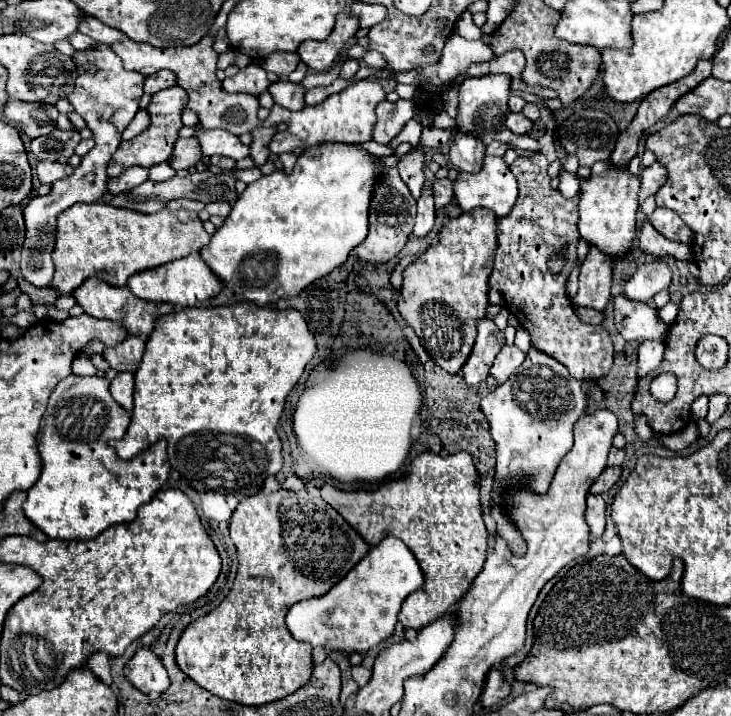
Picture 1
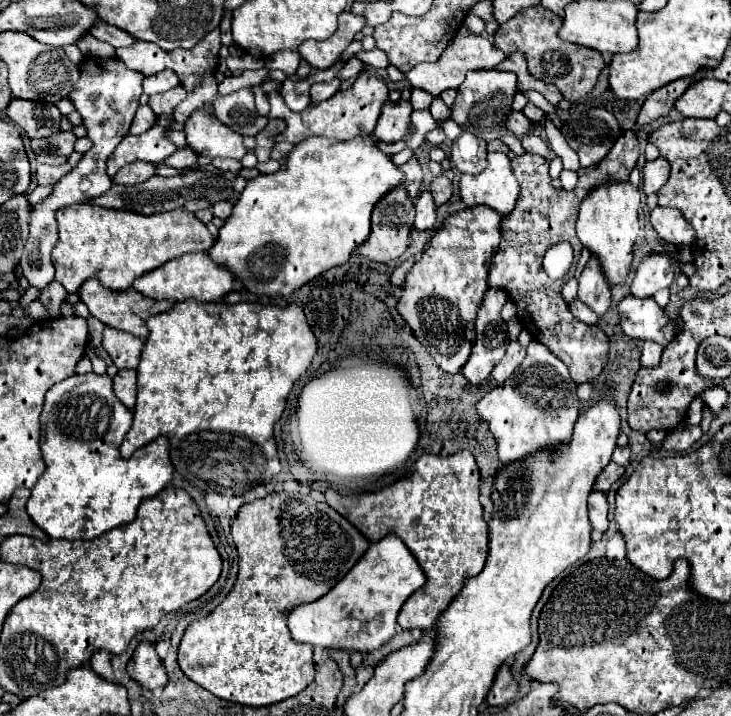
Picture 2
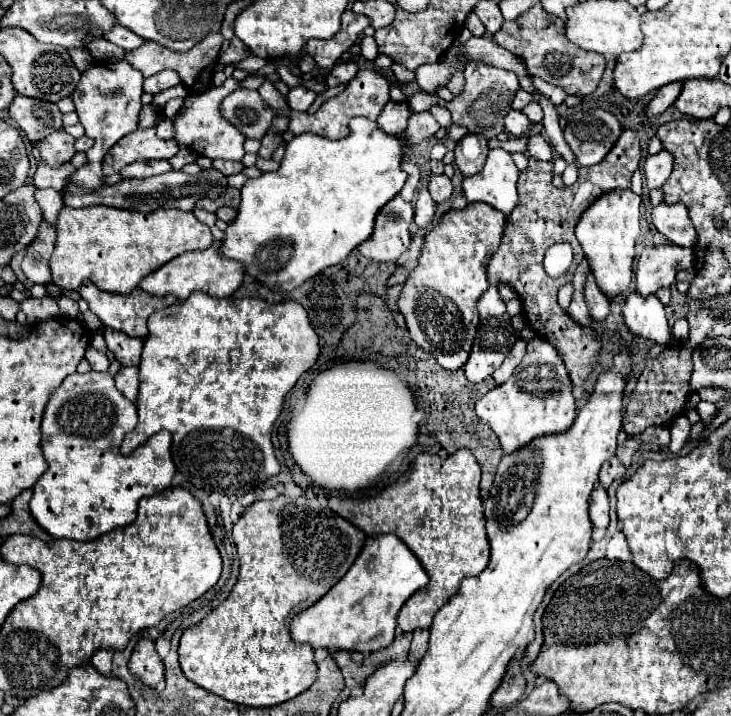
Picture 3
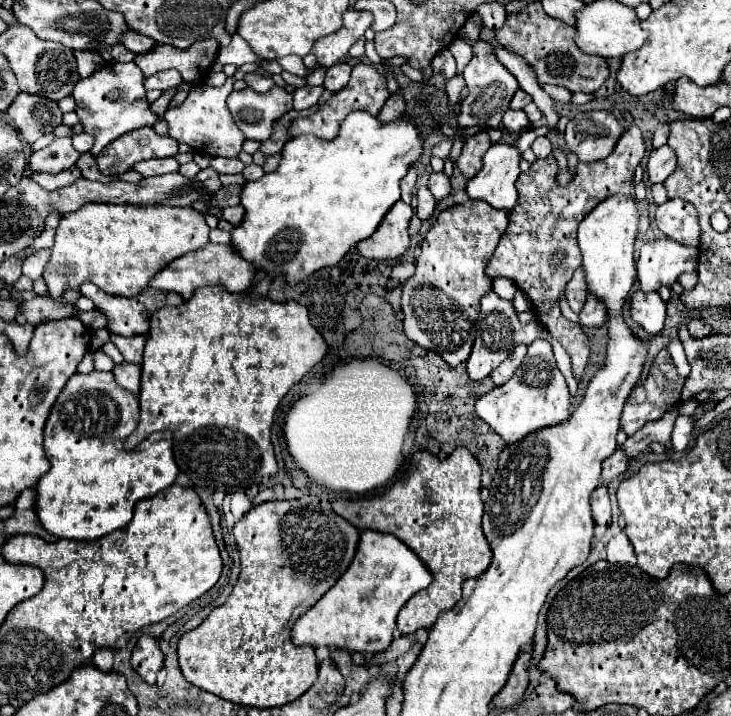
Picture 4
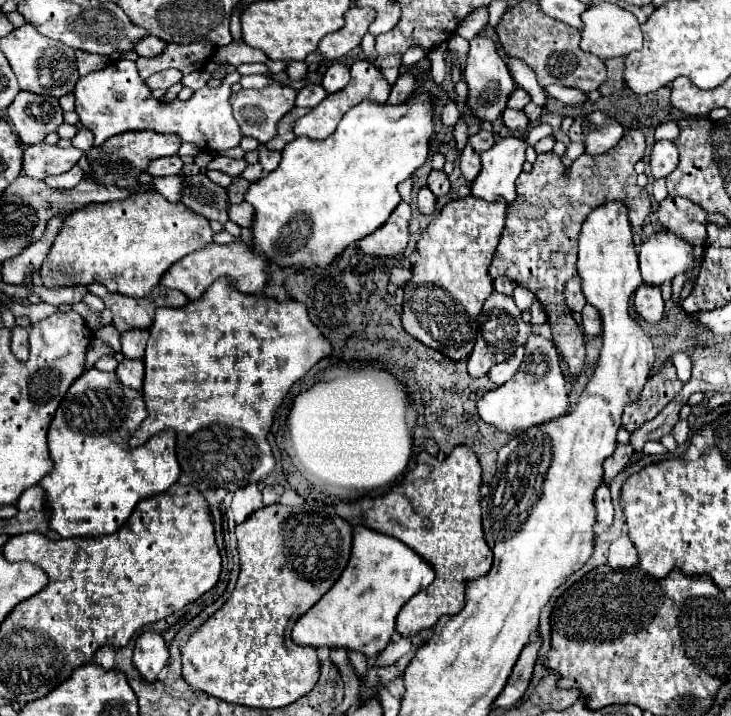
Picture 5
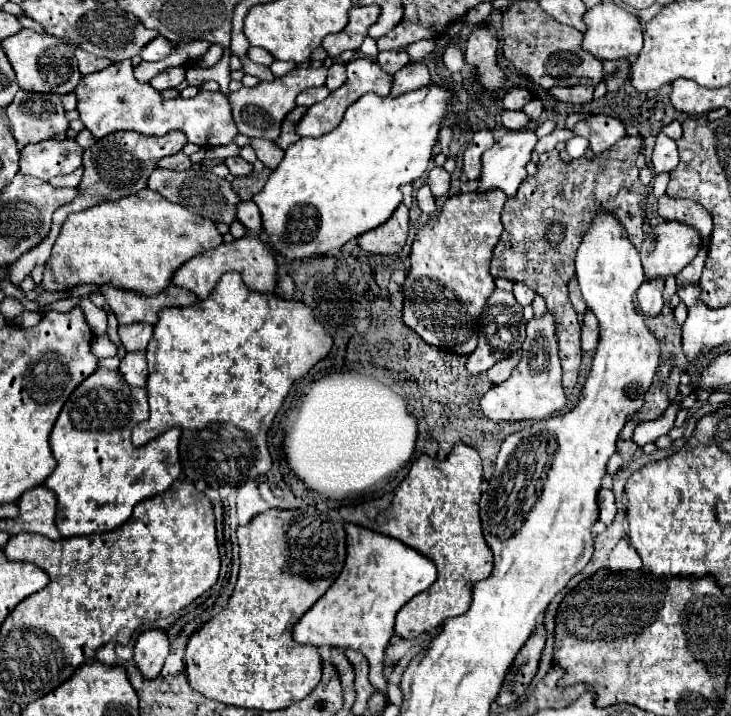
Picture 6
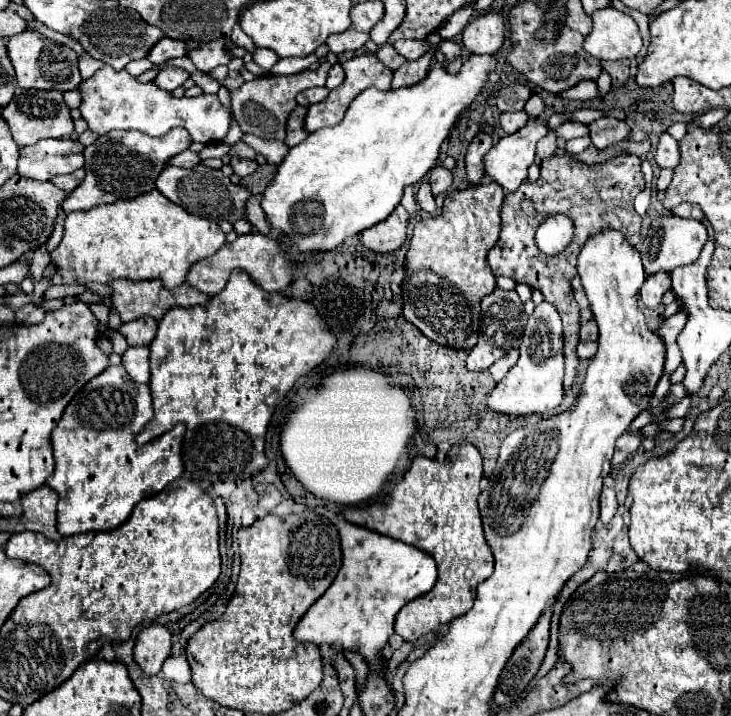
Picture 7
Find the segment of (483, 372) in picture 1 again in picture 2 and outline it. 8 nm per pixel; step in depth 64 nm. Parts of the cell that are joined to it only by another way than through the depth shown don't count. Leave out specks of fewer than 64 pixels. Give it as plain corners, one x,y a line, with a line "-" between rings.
490,286
488,292
484,294
476,320
476,344
472,348
468,362
462,368
470,384
484,382
490,376
492,368
506,354
510,338
508,326
500,316
500,310
506,304
506,300
508,296
504,294
504,290
494,286

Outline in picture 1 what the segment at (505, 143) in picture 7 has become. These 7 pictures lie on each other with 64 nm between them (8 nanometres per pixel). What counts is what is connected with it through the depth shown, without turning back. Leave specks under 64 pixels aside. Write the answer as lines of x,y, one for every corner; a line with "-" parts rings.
488,156
478,174
458,174
454,194
464,212
480,206
492,208
496,216
502,218
512,210
518,198
518,184
504,158

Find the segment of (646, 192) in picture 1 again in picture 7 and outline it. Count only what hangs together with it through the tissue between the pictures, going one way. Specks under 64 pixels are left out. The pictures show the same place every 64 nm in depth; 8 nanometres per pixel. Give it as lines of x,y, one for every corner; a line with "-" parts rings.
662,134
656,148
656,164
660,168
676,168
678,162
680,162
678,142
670,134

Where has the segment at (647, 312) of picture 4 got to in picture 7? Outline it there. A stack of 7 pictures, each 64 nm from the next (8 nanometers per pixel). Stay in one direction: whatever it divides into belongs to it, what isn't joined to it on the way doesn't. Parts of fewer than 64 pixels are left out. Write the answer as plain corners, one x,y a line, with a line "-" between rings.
656,272
650,274
640,288
640,300
646,308
656,308
662,302
662,296
672,288
670,272

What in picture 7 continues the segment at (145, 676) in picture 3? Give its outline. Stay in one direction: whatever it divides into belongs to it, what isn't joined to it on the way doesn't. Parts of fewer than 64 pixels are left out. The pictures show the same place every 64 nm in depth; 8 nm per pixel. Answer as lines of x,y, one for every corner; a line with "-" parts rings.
152,624
144,628
134,646
134,660
146,674
158,674
162,670
164,660
170,656
172,648
172,634
162,624

